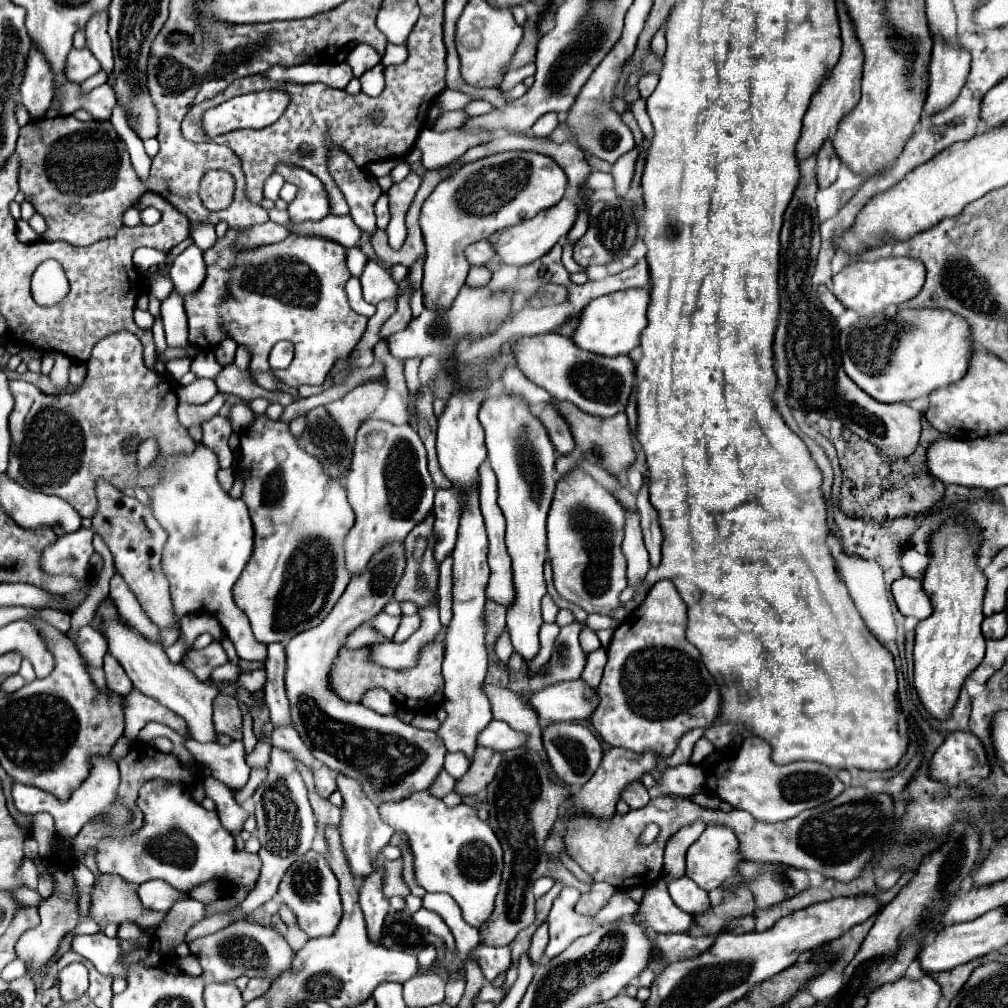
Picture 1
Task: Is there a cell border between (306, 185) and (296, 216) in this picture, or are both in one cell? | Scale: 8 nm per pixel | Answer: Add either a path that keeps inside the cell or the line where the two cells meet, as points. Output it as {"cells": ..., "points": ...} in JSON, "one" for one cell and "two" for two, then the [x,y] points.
{"cells":"one","points":[[301,201]]}

